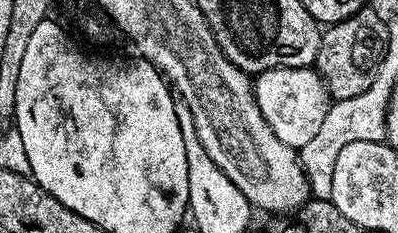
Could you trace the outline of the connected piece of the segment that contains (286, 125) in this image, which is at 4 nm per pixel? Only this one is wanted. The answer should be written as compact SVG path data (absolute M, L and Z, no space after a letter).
M314 67L267 69L256 75L253 85L262 118L282 143L300 150L317 136L328 115L331 97Z

